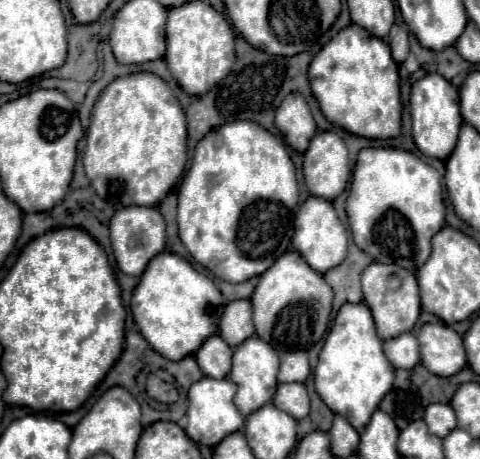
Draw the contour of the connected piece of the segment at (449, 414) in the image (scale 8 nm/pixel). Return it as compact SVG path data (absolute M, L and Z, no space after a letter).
M442 403L428 405L424 421L426 421L430 433L434 433L438 437L446 437L454 427L458 427L454 409L450 405L442 405Z

